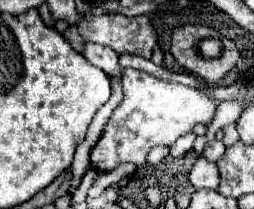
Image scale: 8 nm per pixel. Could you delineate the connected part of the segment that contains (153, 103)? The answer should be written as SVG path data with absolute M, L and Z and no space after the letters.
M125 68L123 70L123 102L113 110L105 132L91 152L91 164L95 170L113 170L123 162L143 166L147 154L153 146L173 146L173 142L191 132L195 124L209 124L215 114L215 100L197 92L195 88L159 80L143 70Z

